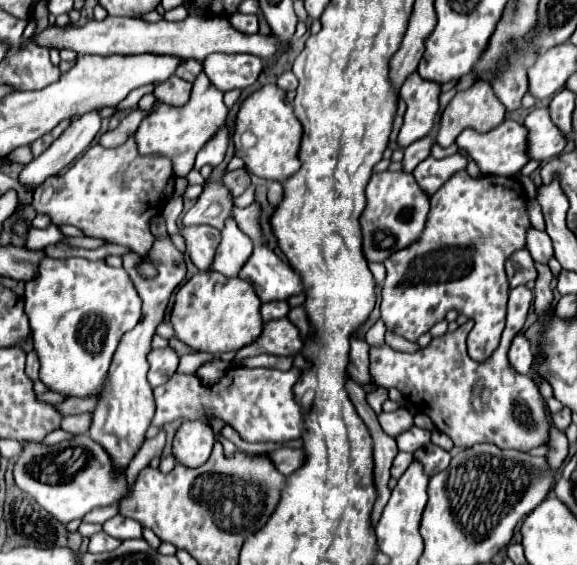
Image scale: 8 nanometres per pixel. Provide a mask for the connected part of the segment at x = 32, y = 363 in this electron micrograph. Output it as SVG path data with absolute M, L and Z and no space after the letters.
M32 350L32 352L28 352L28 360L26 360L26 374L28 374L34 382L36 382L36 380L40 380L38 370L40 370L40 364L38 364L38 354Z

